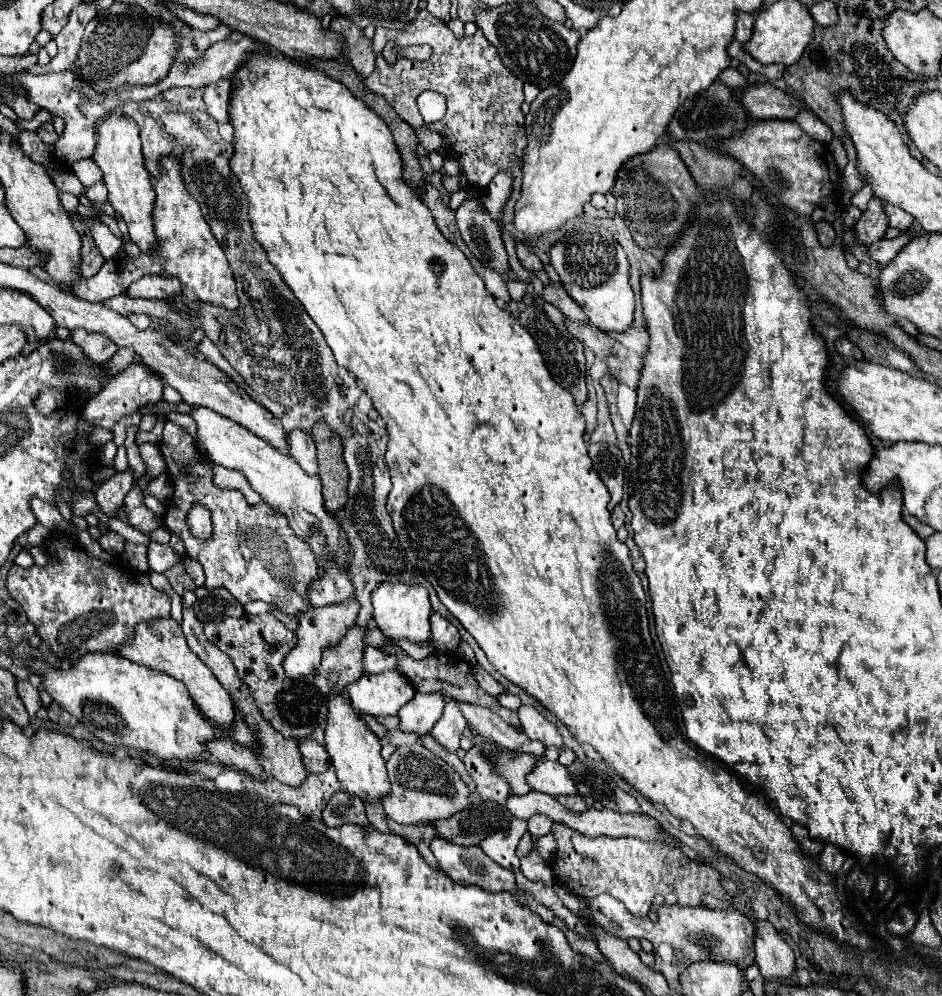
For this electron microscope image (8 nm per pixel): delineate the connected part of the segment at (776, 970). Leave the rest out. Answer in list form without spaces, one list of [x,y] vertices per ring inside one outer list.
[[[748,914],[748,918],[756,924],[756,964],[764,980],[778,980],[790,978],[796,970],[794,952],[784,942],[784,938],[776,932],[776,928],[768,920],[758,920],[756,916]]]

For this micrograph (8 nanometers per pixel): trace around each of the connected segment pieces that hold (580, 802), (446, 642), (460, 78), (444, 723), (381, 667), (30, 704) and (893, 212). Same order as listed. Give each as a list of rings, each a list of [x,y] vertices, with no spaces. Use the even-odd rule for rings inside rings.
[[[558,796],[558,802],[562,804],[562,806],[566,806],[566,808],[570,808],[570,810],[574,810],[574,812],[584,812],[584,810],[588,810],[588,806],[584,804],[584,798],[582,796]]]
[[[438,612],[432,614],[430,622],[432,622],[432,640],[430,640],[432,646],[440,652],[448,652],[448,654],[456,652],[460,644],[458,628],[452,622],[448,622],[444,616],[440,616]]]
[[[420,12],[416,18],[416,24],[408,28],[408,32],[394,32],[390,36],[398,46],[410,46],[410,44],[430,44],[432,56],[424,62],[418,60],[406,60],[398,58],[394,66],[388,66],[382,56],[384,48],[384,28],[376,28],[376,36],[372,38],[374,50],[376,50],[376,68],[374,72],[364,78],[366,86],[386,96],[386,100],[392,104],[392,108],[398,112],[402,120],[406,120],[412,128],[424,126],[424,120],[418,112],[416,98],[424,90],[436,90],[446,96],[448,110],[446,116],[440,122],[428,124],[430,130],[442,134],[448,138],[448,150],[450,156],[460,162],[462,174],[466,176],[468,184],[474,188],[484,190],[496,172],[508,170],[514,176],[514,188],[512,196],[504,208],[504,224],[514,220],[514,206],[520,198],[522,190],[522,156],[526,150],[526,130],[524,130],[524,114],[520,110],[524,102],[522,94],[522,80],[516,78],[500,60],[496,48],[484,38],[484,34],[478,30],[474,36],[464,36],[462,40],[454,38],[450,28],[432,16],[430,12]]]
[[[448,702],[442,718],[436,722],[436,726],[430,730],[430,734],[448,752],[458,752],[464,728],[466,728],[466,720],[464,720],[464,716],[460,716],[458,706],[454,702]]]
[[[368,646],[368,648],[364,650],[364,672],[366,672],[366,674],[376,674],[376,672],[392,670],[392,668],[396,668],[396,664],[398,664],[396,656],[386,654],[386,652],[380,650],[380,648]]]
[[[20,680],[18,682],[18,694],[26,706],[26,710],[30,712],[30,716],[34,716],[40,708],[42,708],[42,700],[38,696],[38,688],[34,686],[34,682],[30,680]]]
[[[886,204],[886,214],[888,214],[888,220],[890,220],[890,226],[892,228],[900,228],[900,230],[908,230],[912,224],[914,224],[914,218],[904,212],[900,206],[894,206],[894,204]]]

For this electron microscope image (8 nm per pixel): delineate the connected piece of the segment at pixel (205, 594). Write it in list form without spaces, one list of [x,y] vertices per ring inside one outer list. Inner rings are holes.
[[[200,586],[194,590],[194,594],[196,594],[196,602],[192,608],[202,624],[220,622],[228,616],[242,616],[244,614],[242,604],[226,588],[208,590],[208,588]]]

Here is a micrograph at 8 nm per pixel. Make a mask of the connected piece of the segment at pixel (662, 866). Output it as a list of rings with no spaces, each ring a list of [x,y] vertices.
[[[552,824],[552,834],[558,842],[556,856],[552,860],[554,876],[558,884],[574,888],[582,898],[596,898],[608,892],[616,900],[624,902],[628,912],[644,918],[652,906],[656,894],[682,896],[682,906],[702,904],[702,894],[722,898],[722,874],[698,860],[686,858],[678,848],[670,848],[660,842],[644,842],[638,838],[588,838],[564,824]]]

